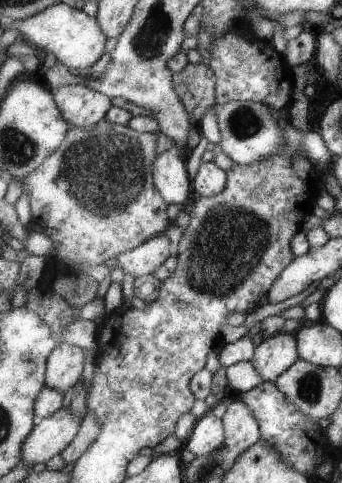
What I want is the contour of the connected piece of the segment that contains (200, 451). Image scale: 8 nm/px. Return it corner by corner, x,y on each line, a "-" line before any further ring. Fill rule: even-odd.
210,412
194,423
191,435
185,440
183,447
195,456
208,456
216,447
222,446
226,438
225,432
223,419

